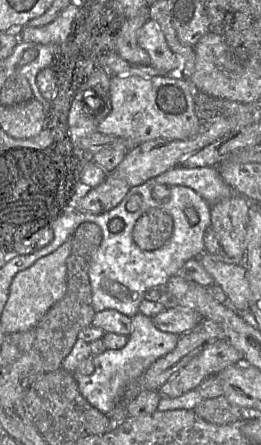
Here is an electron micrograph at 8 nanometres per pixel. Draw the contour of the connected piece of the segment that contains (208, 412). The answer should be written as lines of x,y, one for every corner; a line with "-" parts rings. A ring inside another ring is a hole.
224,396
204,399
193,411
203,420
217,425
234,424
244,419
244,410
230,403

